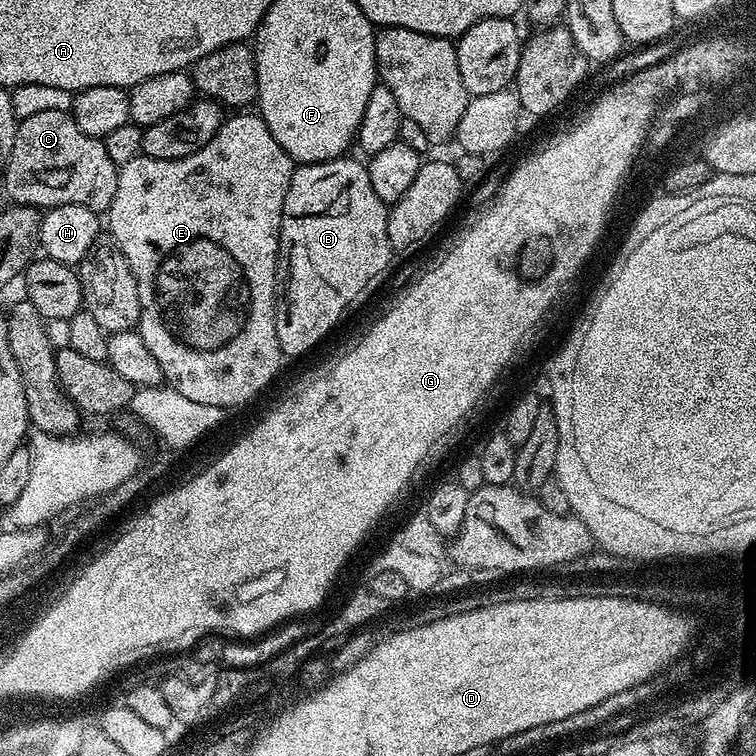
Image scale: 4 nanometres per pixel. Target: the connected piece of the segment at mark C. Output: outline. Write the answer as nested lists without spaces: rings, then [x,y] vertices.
[[[41,110],[20,120],[14,139],[14,148],[6,157],[8,169],[4,172],[3,191],[13,204],[30,204],[33,208],[47,210],[63,204],[86,206],[97,214],[107,213],[110,202],[114,202],[114,190],[118,186],[118,166],[106,154],[106,146],[99,136],[86,134],[78,126],[71,112]]]

